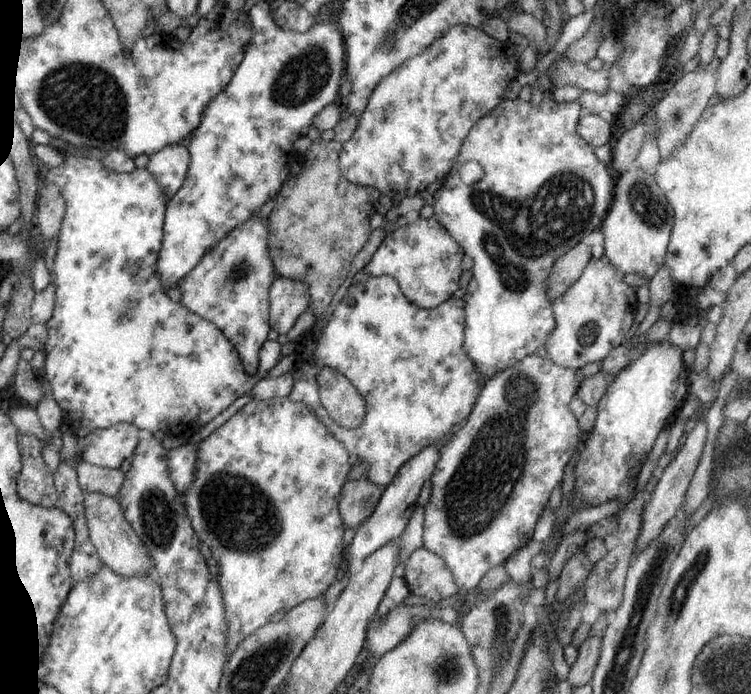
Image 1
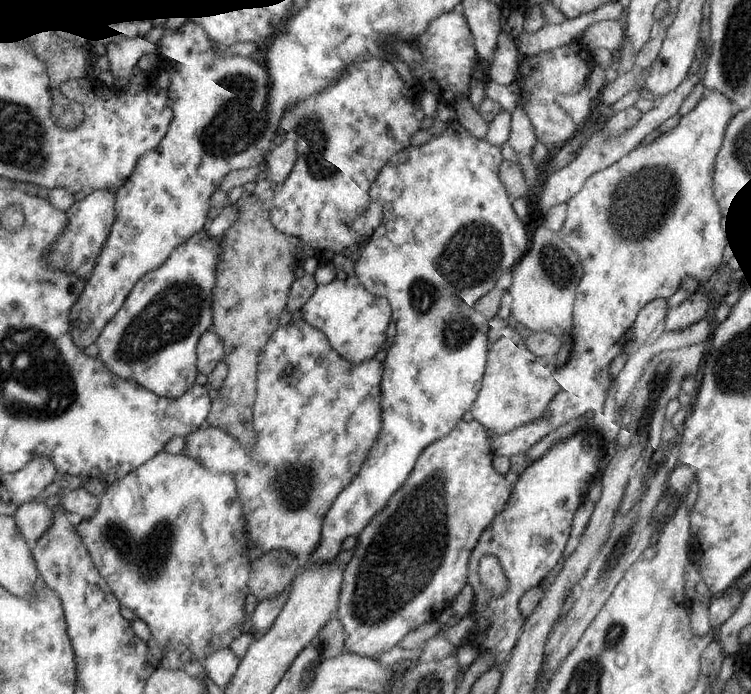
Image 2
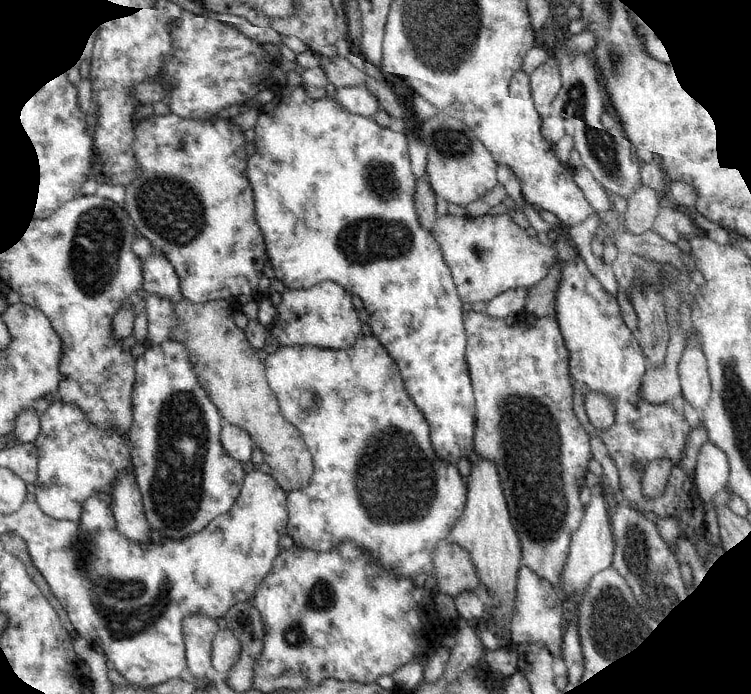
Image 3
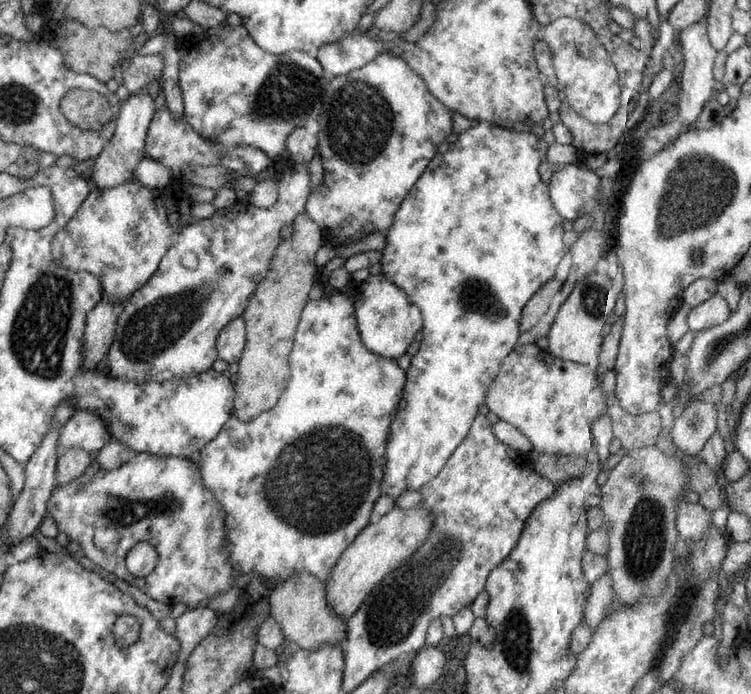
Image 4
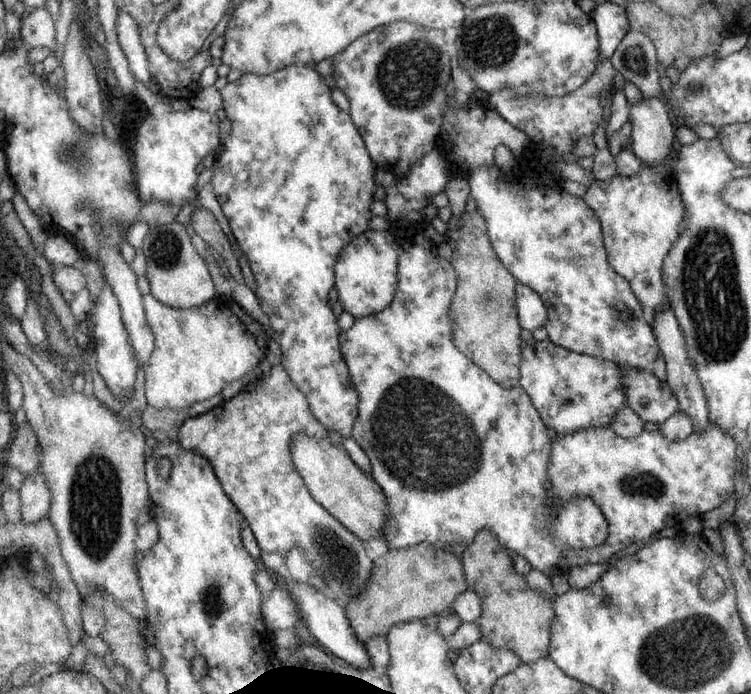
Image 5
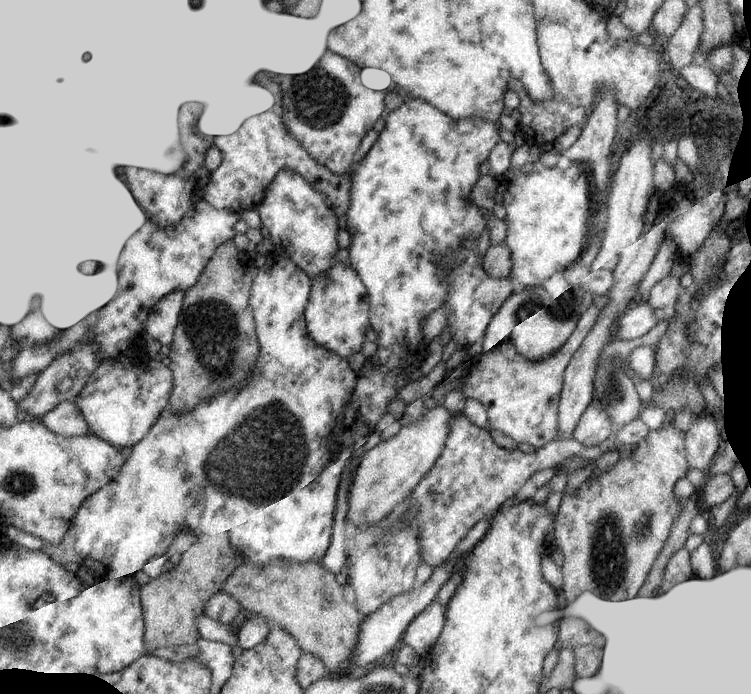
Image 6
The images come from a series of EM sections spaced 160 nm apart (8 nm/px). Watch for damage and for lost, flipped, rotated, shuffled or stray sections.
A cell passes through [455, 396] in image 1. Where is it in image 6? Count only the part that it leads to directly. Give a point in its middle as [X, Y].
[189, 473]

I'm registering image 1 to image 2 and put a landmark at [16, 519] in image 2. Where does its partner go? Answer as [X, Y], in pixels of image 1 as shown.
[98, 476]

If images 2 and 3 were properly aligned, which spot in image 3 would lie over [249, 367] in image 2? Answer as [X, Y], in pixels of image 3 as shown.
[278, 423]

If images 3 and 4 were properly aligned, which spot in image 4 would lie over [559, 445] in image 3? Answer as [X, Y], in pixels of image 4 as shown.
[457, 577]

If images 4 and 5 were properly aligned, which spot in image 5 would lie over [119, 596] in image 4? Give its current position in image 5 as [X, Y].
[613, 571]

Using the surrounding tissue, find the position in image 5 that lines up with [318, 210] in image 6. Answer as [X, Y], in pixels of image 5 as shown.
[394, 183]

